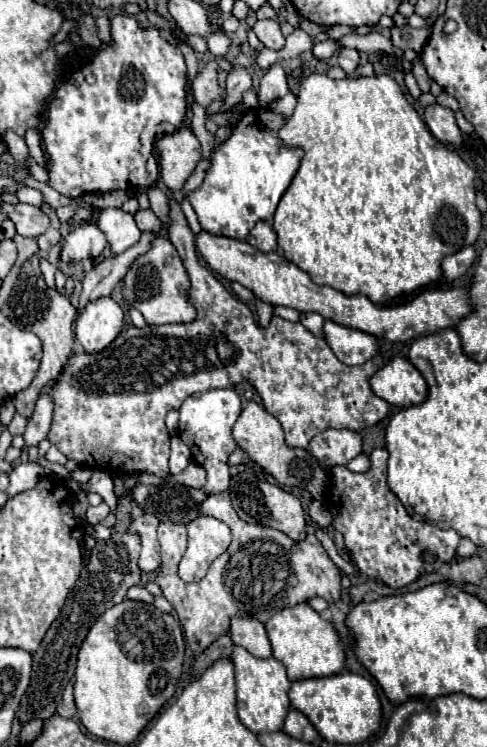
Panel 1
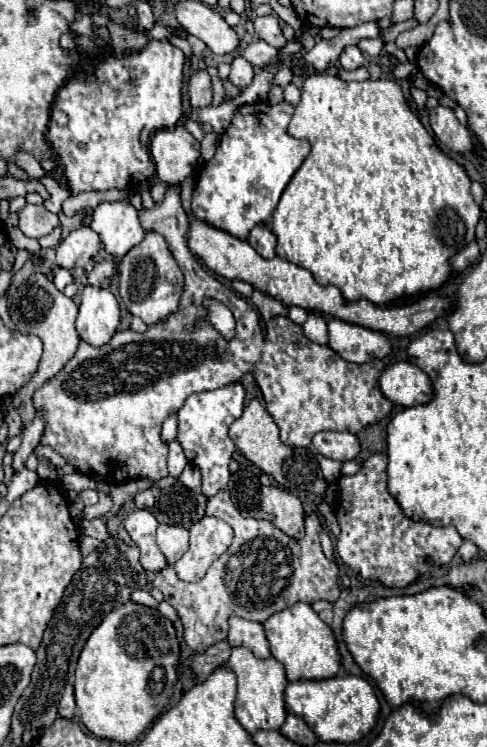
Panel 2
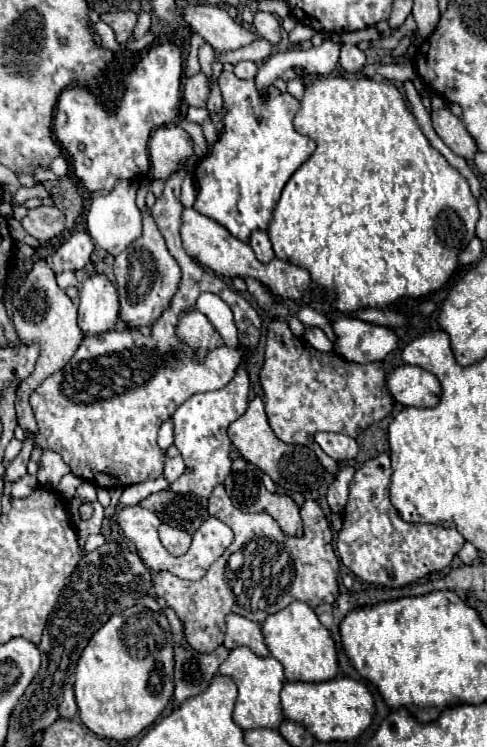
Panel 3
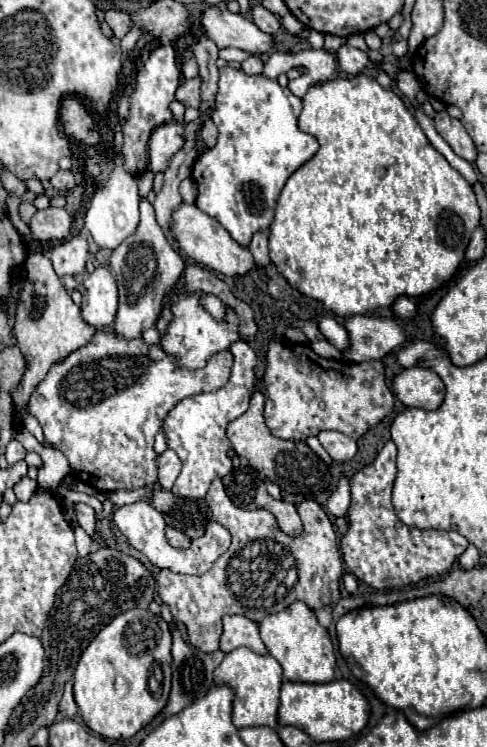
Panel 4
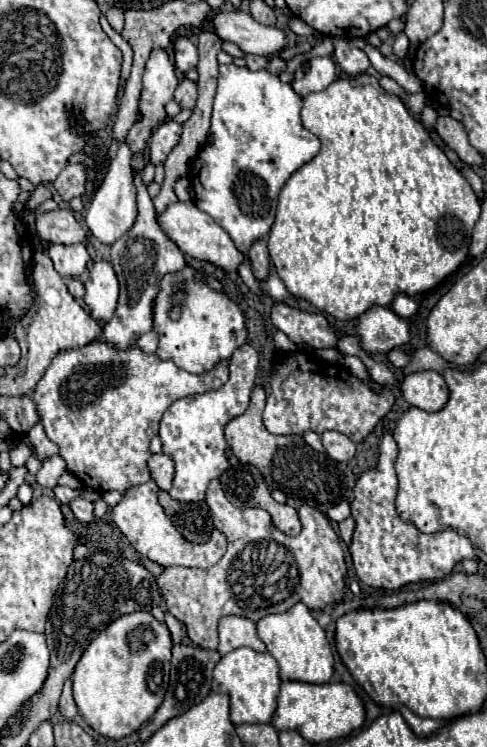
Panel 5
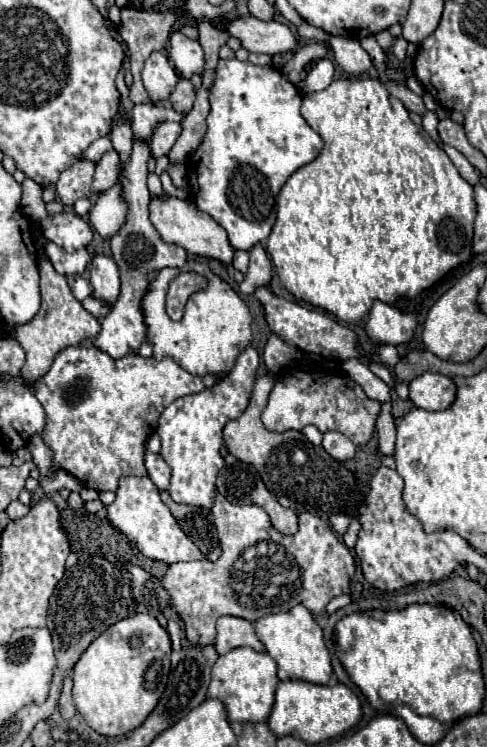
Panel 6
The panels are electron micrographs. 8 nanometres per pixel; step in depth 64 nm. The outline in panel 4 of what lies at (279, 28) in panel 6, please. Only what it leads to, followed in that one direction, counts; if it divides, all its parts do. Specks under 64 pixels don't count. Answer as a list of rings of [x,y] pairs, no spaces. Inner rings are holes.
[[[208,6],[200,14],[200,26],[204,28],[206,36],[218,48],[242,48],[248,52],[264,54],[272,48],[274,38],[258,32],[256,24],[242,14],[232,14],[220,6]]]

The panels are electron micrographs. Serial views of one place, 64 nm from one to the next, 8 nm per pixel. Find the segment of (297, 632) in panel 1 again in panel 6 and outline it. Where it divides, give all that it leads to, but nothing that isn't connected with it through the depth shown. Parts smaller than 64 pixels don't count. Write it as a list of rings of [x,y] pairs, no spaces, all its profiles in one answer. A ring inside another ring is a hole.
[[[298,604],[288,612],[268,614],[254,622],[256,634],[260,642],[266,646],[266,652],[278,664],[278,678],[280,680],[304,680],[312,684],[328,684],[332,674],[330,652],[324,644],[324,634],[318,622],[312,618],[310,610]]]

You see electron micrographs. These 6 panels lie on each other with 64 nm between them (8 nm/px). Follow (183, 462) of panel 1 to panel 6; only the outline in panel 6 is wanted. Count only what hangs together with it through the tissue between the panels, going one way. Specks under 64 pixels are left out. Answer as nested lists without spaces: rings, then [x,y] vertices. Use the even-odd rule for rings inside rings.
[[[152,452],[146,454],[146,470],[148,470],[148,476],[156,484],[158,490],[168,490],[172,470],[160,454],[152,454]]]

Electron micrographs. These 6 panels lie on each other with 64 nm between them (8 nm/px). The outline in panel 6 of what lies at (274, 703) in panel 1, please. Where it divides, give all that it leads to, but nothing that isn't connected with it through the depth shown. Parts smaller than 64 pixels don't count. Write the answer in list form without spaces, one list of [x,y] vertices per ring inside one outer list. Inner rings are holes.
[[[234,648],[216,660],[208,696],[220,698],[226,704],[230,722],[266,722],[274,706],[274,692],[278,682],[276,662],[272,656],[252,648]]]

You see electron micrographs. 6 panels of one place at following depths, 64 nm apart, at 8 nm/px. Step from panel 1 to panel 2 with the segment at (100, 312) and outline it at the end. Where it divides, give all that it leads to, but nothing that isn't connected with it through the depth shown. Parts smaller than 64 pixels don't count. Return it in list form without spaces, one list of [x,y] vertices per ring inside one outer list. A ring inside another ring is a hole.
[[[86,286],[82,292],[76,330],[80,340],[90,346],[104,346],[118,332],[120,306],[110,290]]]

